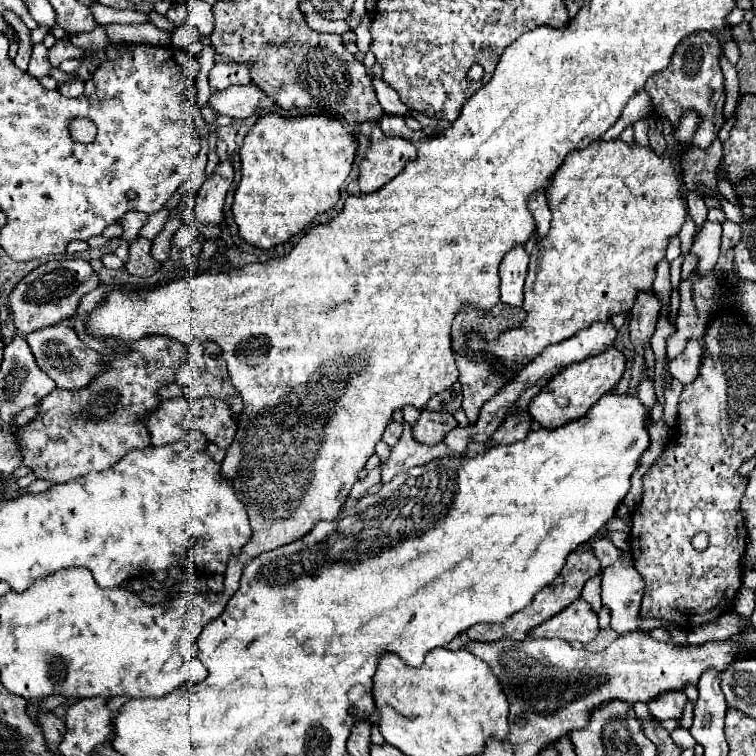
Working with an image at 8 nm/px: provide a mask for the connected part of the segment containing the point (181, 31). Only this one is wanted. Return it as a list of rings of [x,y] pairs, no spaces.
[[[186,22],[186,24],[180,26],[180,28],[176,28],[174,34],[172,34],[172,44],[174,44],[174,46],[188,48],[188,46],[190,46],[192,42],[196,42],[196,40],[200,40],[200,32],[198,32],[198,28],[196,28],[194,24],[190,24],[190,22]]]

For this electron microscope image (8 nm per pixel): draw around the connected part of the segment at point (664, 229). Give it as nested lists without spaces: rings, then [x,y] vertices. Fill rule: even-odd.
[[[686,110],[676,128],[672,128],[670,136],[676,140],[674,152],[664,152],[658,156],[650,146],[640,146],[638,142],[626,144],[620,138],[614,140],[592,140],[586,148],[574,150],[568,154],[560,170],[554,174],[552,184],[548,186],[548,204],[552,210],[550,232],[544,240],[536,244],[530,254],[530,274],[524,284],[524,310],[528,314],[526,322],[516,328],[504,332],[496,342],[488,344],[478,334],[470,334],[470,350],[474,352],[490,352],[506,362],[508,370],[504,374],[492,370],[488,364],[468,358],[456,358],[460,370],[462,384],[462,408],[470,422],[478,418],[480,406],[490,400],[504,382],[508,382],[524,364],[528,364],[534,356],[538,356],[546,346],[558,344],[572,334],[592,326],[594,322],[608,322],[612,314],[628,314],[638,298],[638,292],[652,292],[652,282],[656,276],[656,264],[664,260],[666,246],[672,236],[676,236],[686,222],[688,206],[686,196],[680,194],[684,184],[682,172],[682,154],[690,150],[690,140],[700,128],[702,118],[694,110]]]

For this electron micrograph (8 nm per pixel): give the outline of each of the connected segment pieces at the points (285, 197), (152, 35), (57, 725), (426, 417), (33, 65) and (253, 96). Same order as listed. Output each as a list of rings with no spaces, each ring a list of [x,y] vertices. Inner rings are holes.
[[[262,114],[240,148],[242,178],[232,204],[240,238],[268,250],[302,232],[320,214],[334,208],[354,156],[352,134],[332,116]]]
[[[106,24],[106,34],[112,44],[120,42],[148,42],[156,46],[170,44],[170,32],[156,28],[154,24]]]
[[[38,712],[38,722],[42,726],[42,732],[46,736],[48,748],[58,754],[58,744],[64,736],[64,722],[54,712]]]
[[[422,410],[422,414],[416,420],[412,432],[414,432],[414,438],[418,442],[424,442],[428,446],[434,446],[434,444],[440,442],[440,438],[444,438],[444,434],[448,434],[456,426],[458,426],[458,422],[448,412]]]
[[[36,44],[32,50],[32,60],[28,64],[28,74],[34,78],[44,78],[52,70],[52,64],[48,60],[48,48],[44,44]]]
[[[230,86],[222,92],[212,92],[210,108],[218,114],[226,114],[230,118],[248,118],[256,112],[258,100],[264,96],[258,86]]]

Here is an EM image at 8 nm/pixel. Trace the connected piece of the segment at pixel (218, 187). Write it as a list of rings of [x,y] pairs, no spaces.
[[[220,162],[216,170],[206,178],[202,188],[196,194],[196,222],[200,224],[216,224],[224,222],[222,206],[226,192],[232,184],[234,170],[230,162]]]

